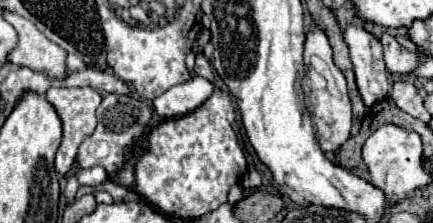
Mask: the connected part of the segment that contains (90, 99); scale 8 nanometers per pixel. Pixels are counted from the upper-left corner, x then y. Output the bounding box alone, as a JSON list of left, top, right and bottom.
[45,87,101,175]

